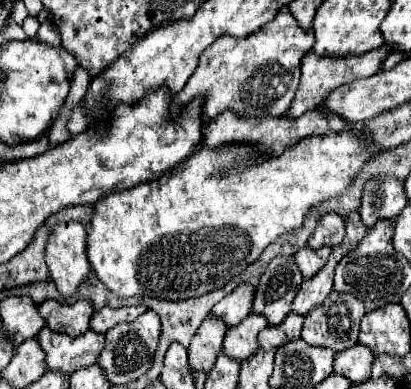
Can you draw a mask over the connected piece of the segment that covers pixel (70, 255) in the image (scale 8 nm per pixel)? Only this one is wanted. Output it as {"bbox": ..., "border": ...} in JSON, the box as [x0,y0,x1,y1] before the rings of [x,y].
{"bbox":[45,221,91,297],"border":[[[77,221],[57,223],[45,245],[45,263],[57,291],[71,297],[79,283],[91,273],[85,257],[87,231]]]}

